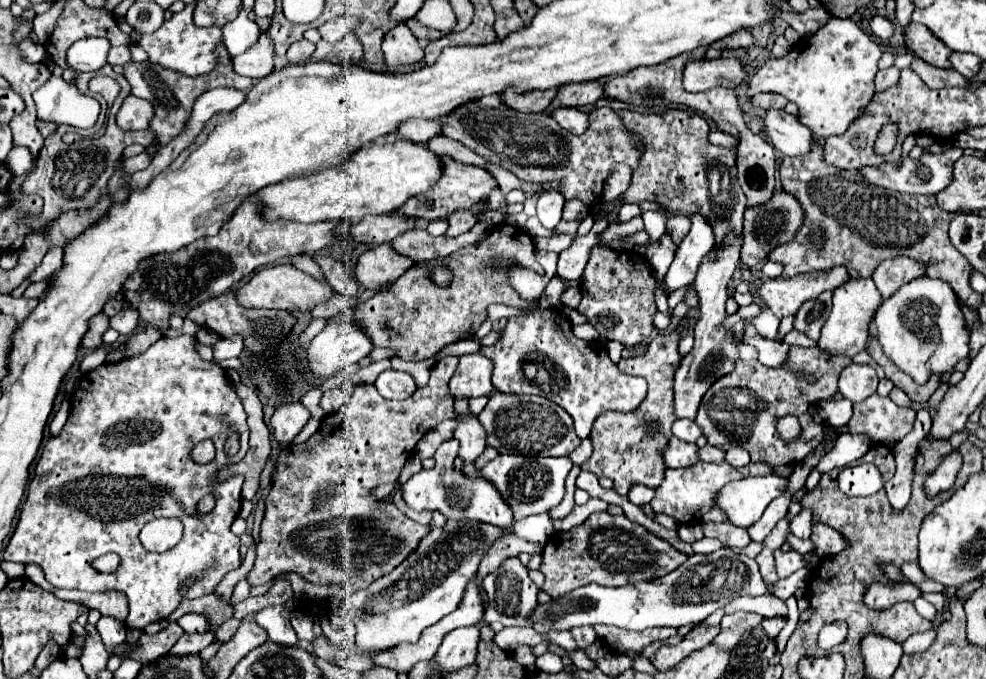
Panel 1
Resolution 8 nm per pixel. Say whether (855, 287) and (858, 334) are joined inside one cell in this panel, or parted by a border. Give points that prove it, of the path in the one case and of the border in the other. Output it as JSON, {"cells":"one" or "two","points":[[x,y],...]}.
{"cells":"one","points":[[851,312]]}

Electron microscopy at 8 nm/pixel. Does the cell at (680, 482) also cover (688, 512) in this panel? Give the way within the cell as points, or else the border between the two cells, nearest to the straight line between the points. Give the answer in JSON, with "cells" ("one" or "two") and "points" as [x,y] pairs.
{"cells":"one","points":[[688,497]]}

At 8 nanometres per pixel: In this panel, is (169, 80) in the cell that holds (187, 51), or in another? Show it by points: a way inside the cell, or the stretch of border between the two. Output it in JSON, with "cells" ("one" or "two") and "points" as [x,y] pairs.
{"cells":"two","points":[[149,62],[160,64],[164,68],[183,72],[188,76],[208,74],[217,66],[214,50],[219,43],[223,43]]}

